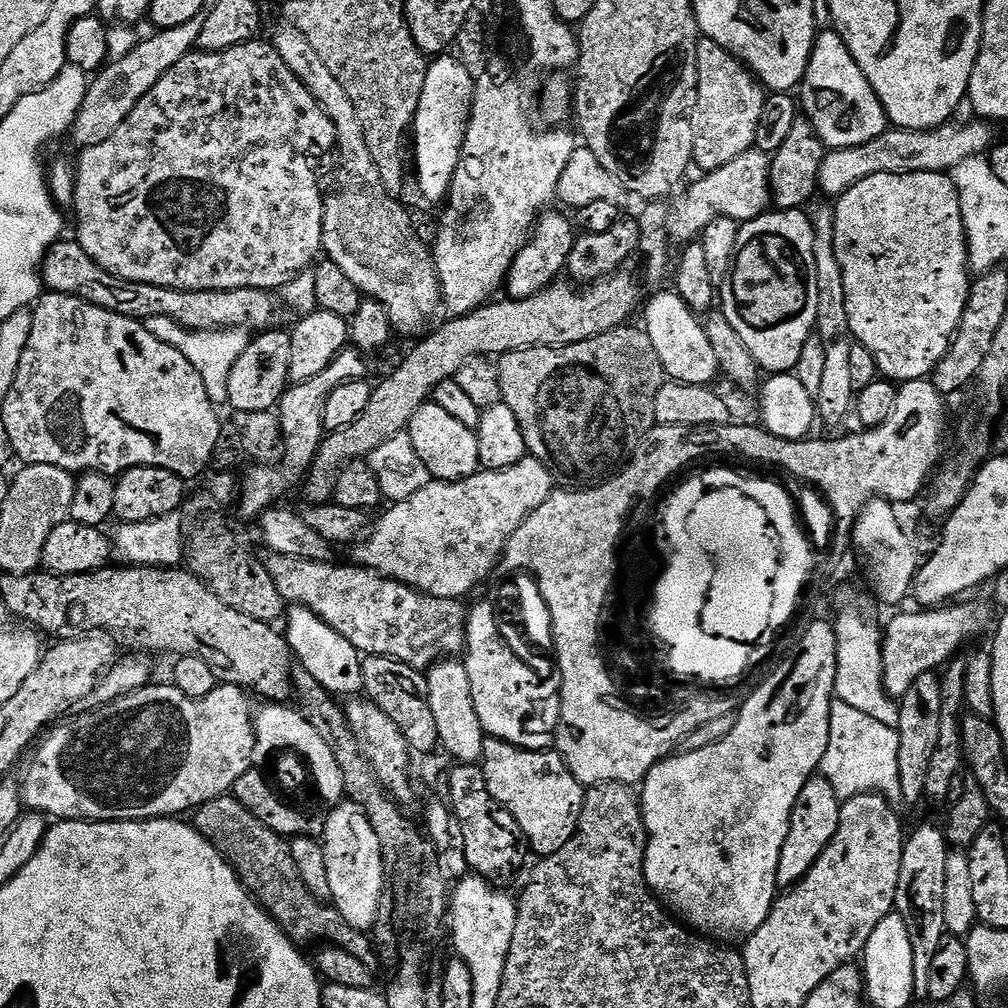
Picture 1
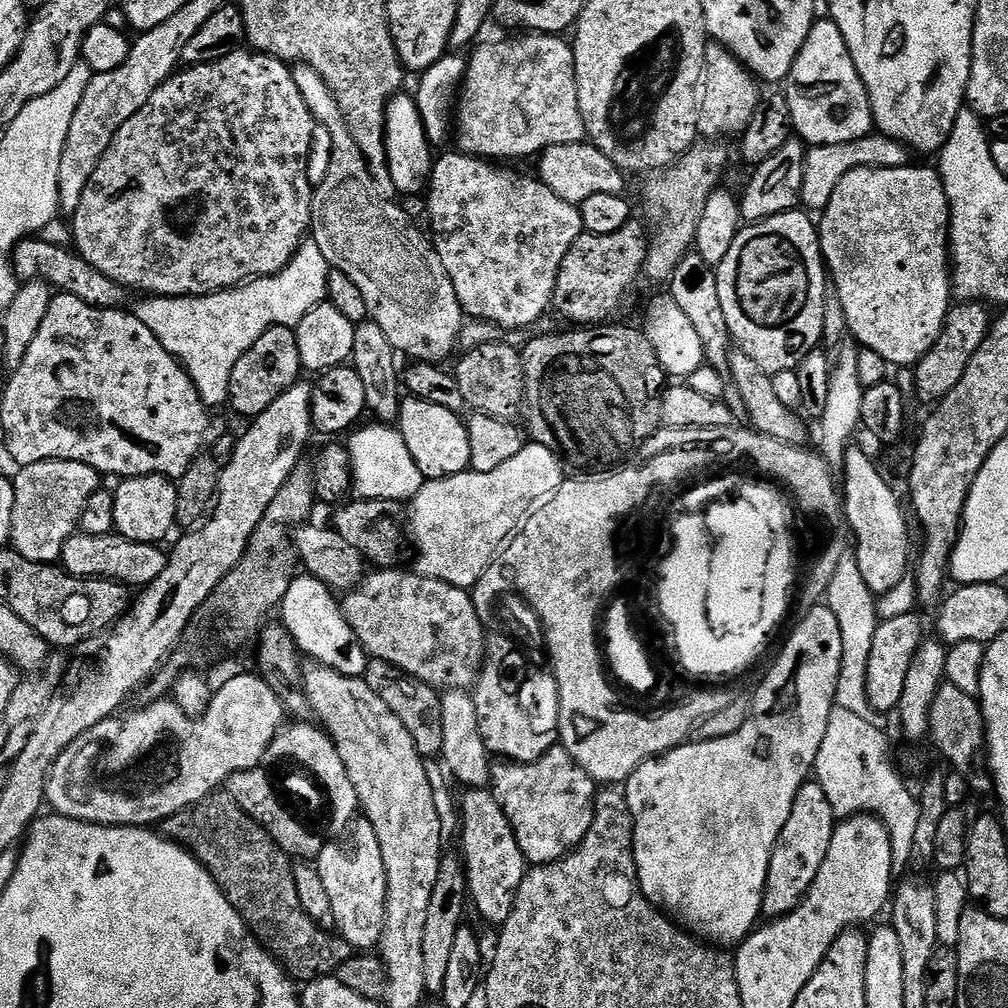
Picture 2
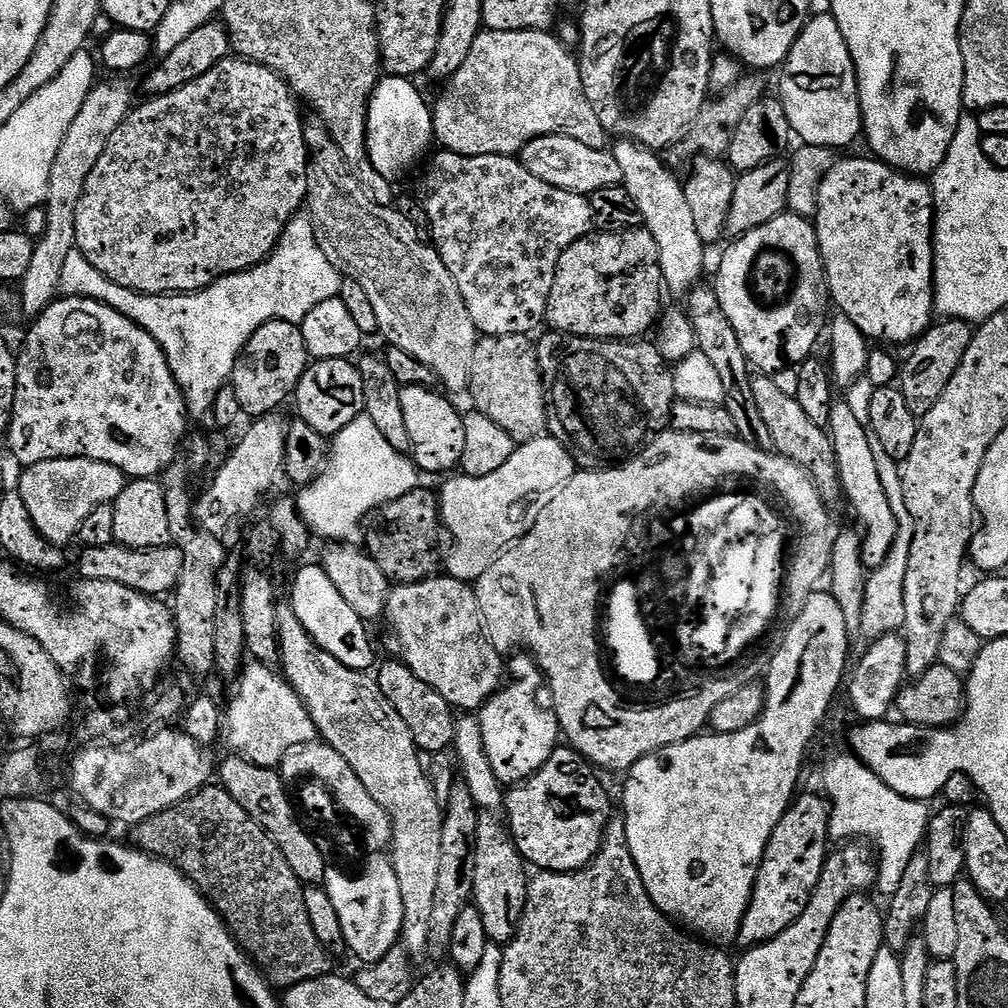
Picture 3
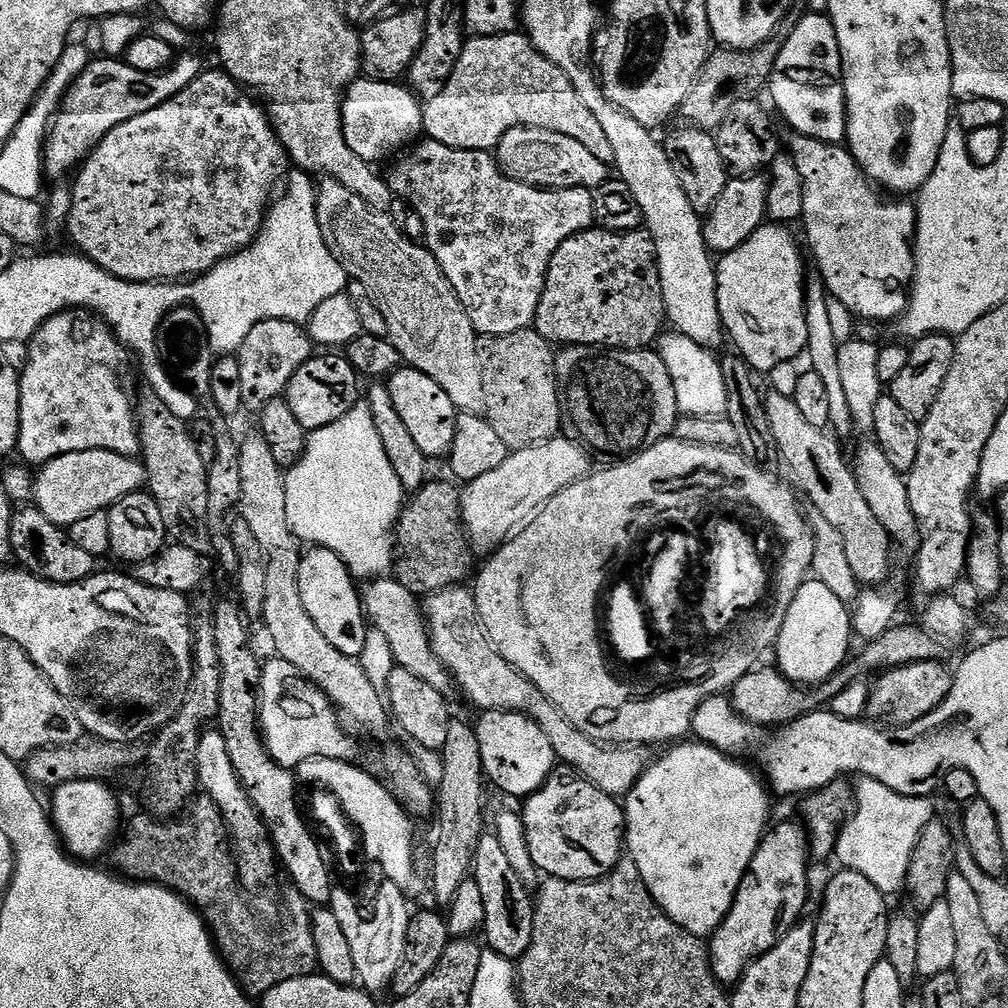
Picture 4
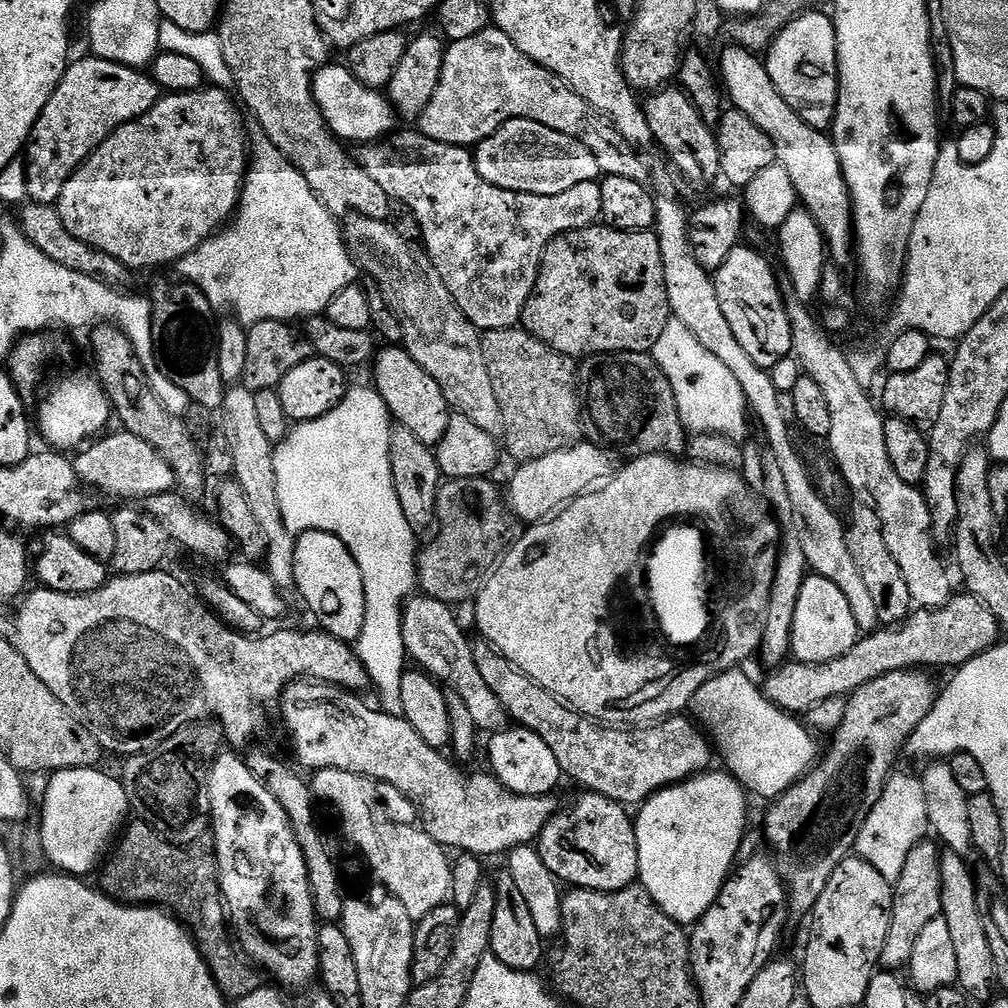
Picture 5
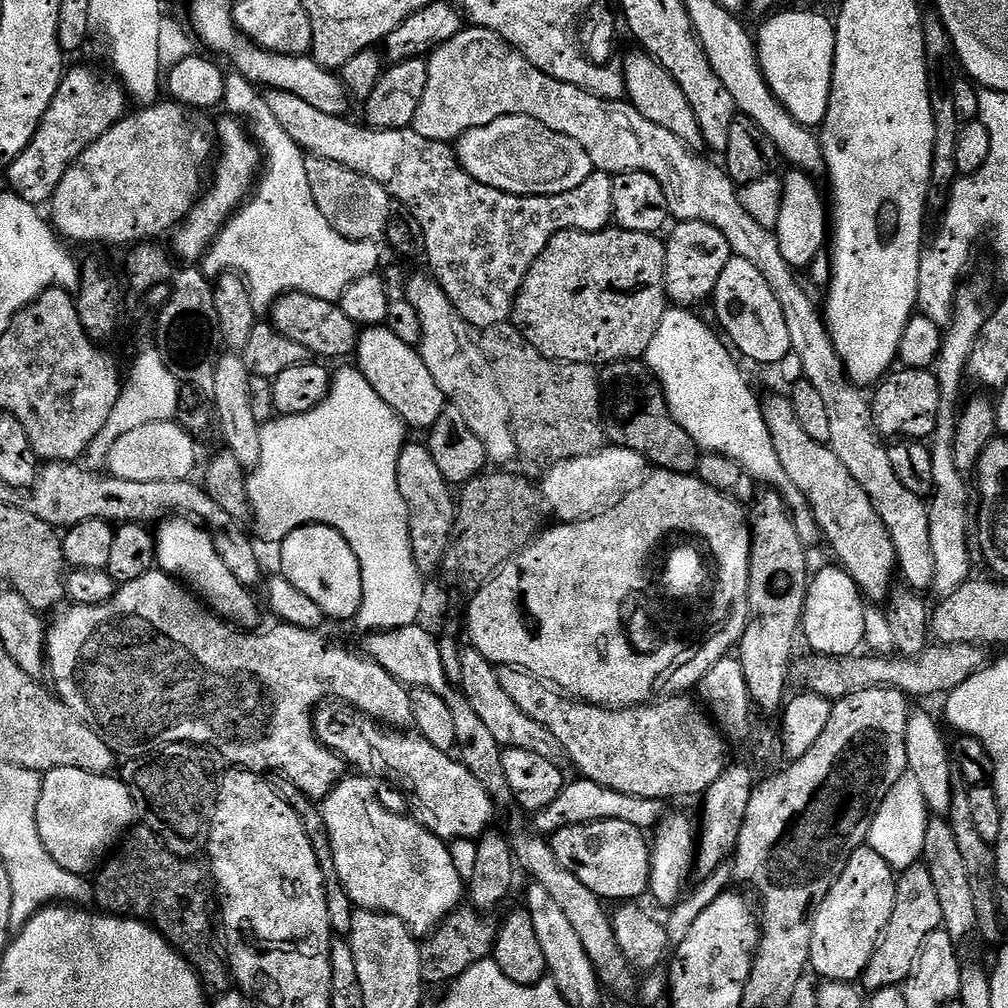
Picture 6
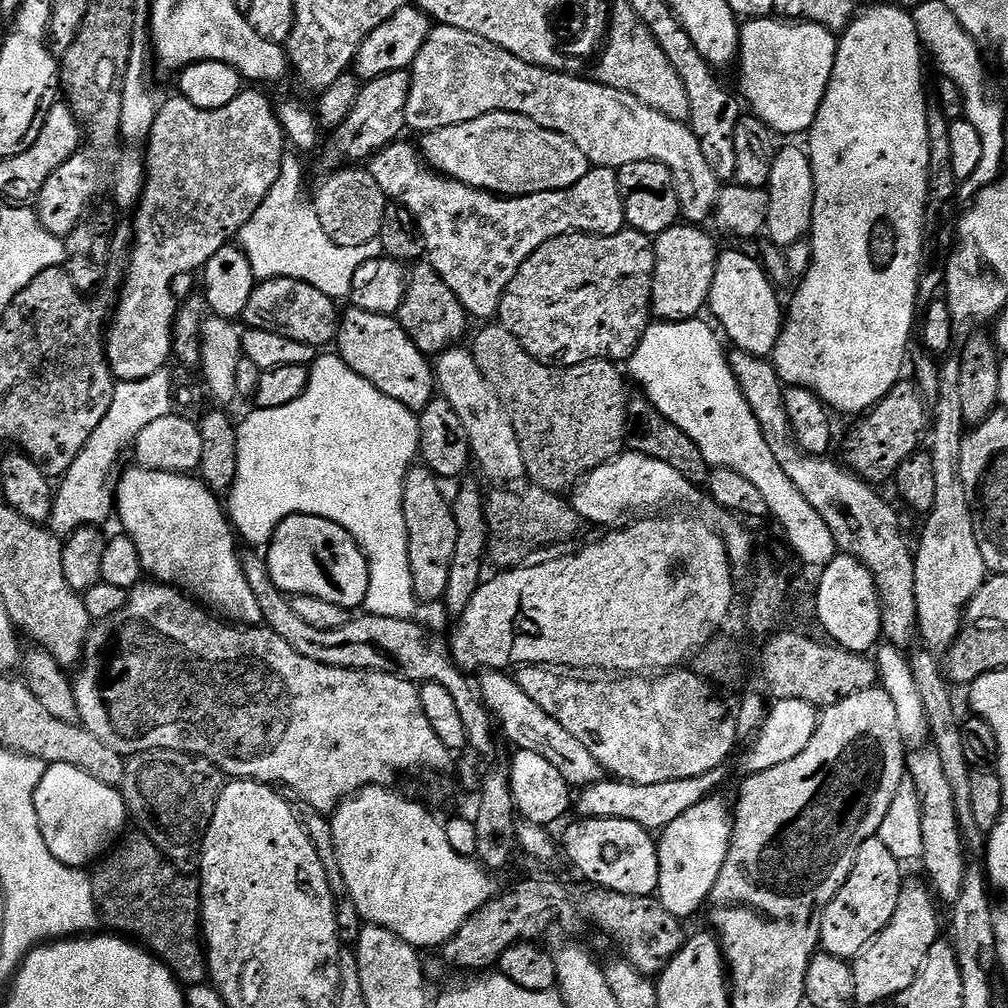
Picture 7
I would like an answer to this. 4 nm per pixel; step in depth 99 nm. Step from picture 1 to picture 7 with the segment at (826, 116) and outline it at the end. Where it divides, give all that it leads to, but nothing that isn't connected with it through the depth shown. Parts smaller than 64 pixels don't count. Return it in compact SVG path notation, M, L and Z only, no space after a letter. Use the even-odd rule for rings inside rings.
M780 18L750 20L740 30L740 92L751 111L767 124L773 133L784 136L796 136L807 133L818 114L818 106L828 89L828 83L836 61L838 40L828 29L807 22L785 22Z

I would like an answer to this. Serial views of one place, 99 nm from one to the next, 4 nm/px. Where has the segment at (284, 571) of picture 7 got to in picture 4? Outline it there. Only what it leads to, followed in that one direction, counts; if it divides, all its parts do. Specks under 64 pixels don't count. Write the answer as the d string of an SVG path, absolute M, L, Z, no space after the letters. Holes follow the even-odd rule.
M309 547L300 557L298 590L302 590L302 606L306 606L306 614L314 618L314 626L322 630L326 642L330 642L334 650L342 650L342 654L359 658L366 646L370 624L366 619L361 589L346 562L330 550Z

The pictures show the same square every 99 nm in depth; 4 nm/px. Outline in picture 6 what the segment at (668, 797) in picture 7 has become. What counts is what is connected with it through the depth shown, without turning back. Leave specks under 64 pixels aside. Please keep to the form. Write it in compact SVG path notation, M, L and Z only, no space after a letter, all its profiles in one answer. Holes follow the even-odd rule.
M583 778L569 779L564 789L541 812L535 813L535 831L545 838L551 838L558 830L589 824L590 822L602 822L613 820L614 822L630 822L630 826L638 826L642 830L652 830L665 819L665 801L651 800L650 798L638 798L634 794L622 794L622 790L610 790L610 786L598 786L598 782L590 782Z

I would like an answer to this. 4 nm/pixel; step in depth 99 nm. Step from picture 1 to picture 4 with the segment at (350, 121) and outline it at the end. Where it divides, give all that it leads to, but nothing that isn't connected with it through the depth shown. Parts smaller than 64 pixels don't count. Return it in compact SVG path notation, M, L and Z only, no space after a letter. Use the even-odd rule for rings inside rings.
M324 178L319 181L316 213L318 226L322 226L322 238L326 238L330 254L338 258L349 278L362 282L364 291L374 298L378 310L382 310L388 331L386 338L398 350L401 361L407 367L422 370L422 374L434 378L434 382L438 382L438 386L450 394L450 402L454 402L457 413L481 415L486 406L486 390L482 390L481 349L478 344L476 348L478 333L427 247L403 236L391 215L373 212L370 205L354 194L354 190L346 190L346 186L337 180Z

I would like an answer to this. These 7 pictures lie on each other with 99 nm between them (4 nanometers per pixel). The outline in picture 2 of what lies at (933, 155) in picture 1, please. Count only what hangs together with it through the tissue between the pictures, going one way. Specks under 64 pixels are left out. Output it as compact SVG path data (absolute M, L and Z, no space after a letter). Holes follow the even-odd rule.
M869 134L854 142L837 144L817 144L807 149L804 157L804 174L802 176L802 194L800 199L809 213L823 213L830 202L830 194L850 174L850 170L859 168L907 168L909 167L910 149L908 145L883 134Z

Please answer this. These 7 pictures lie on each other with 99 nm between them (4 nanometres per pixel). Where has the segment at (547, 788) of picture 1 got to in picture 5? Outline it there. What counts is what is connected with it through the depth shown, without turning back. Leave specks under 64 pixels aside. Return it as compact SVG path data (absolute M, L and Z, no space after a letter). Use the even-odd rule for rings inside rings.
M584 790L579 794L569 808L561 807L542 830L538 841L542 862L546 862L557 880L572 888L617 892L637 883L640 875L638 842L629 809L596 792Z

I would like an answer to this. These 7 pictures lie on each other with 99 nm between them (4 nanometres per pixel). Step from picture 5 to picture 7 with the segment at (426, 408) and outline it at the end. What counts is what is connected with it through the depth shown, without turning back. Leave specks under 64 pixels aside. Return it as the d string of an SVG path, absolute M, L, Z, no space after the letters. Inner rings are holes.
M349 307L341 315L340 329L334 341L338 354L366 382L370 382L379 392L402 402L411 412L420 413L437 395L438 385L433 365L429 357L414 346L414 342L402 330L395 316L370 314L361 308Z

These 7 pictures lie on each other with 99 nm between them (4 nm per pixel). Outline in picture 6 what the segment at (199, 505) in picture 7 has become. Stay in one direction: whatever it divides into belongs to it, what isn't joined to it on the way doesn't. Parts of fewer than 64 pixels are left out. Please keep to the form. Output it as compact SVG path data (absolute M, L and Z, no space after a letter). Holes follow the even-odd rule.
M180 514L159 521L157 528L160 529L155 529L154 535L159 571L168 573L191 589L221 620L241 630L256 630L261 627L260 608L252 597L255 595L244 588L242 582L234 578L234 574L230 574L226 562L222 562L222 554L218 554L212 533L207 528L195 519L185 518Z

